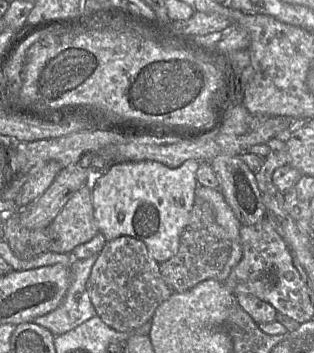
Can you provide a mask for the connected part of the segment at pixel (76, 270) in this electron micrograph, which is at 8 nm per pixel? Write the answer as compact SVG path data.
M98 254L70 265L70 286L61 304L52 312L33 320L54 336L59 336L96 316L95 308L86 289L91 269Z

